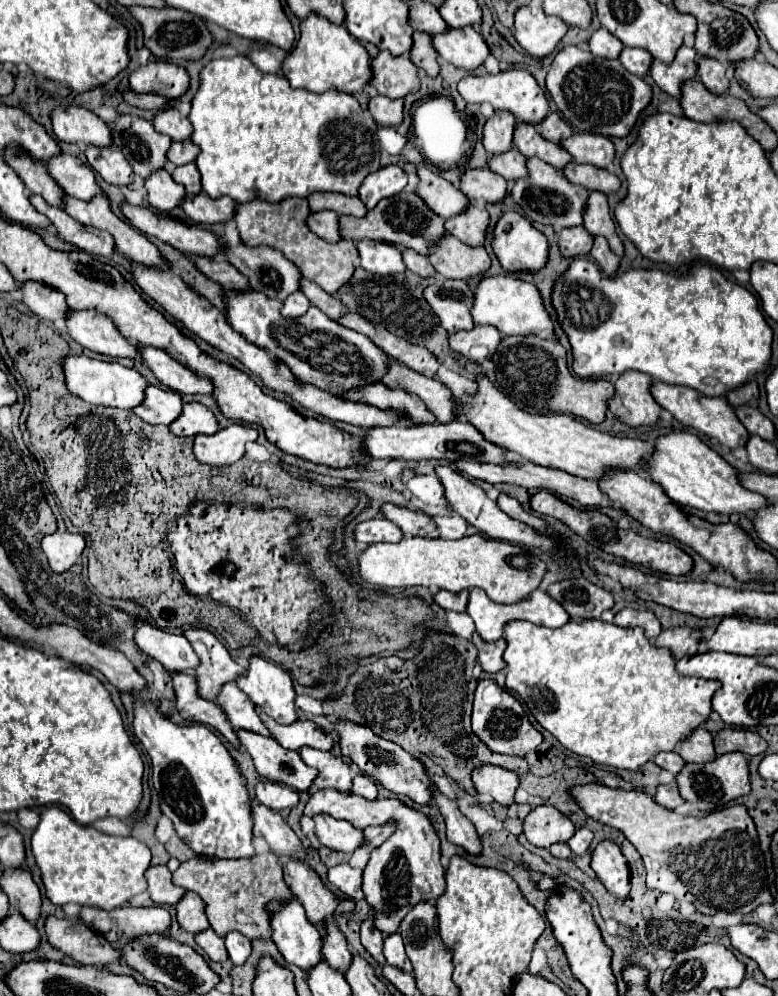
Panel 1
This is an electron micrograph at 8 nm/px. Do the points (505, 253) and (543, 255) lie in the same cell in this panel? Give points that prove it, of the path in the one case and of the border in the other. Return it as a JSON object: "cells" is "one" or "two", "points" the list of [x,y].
{"cells":"one","points":[[524,253]]}

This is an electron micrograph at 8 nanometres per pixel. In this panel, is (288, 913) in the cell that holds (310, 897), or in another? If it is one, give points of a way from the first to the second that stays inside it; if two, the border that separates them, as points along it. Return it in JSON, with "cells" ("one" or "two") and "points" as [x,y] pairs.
{"cells":"two","points":[[295,900],[300,901],[300,903],[303,905],[309,922],[311,922],[311,924],[314,924],[318,929],[323,930]]}

